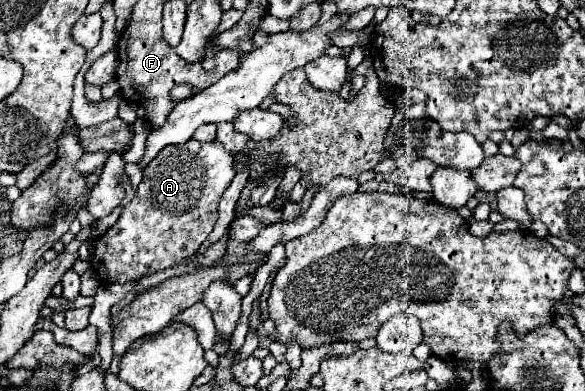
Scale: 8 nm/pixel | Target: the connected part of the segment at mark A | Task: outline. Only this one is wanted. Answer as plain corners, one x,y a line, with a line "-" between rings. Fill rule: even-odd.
190,139
184,145
164,147
144,169
142,183
120,219
92,245
92,269
104,283
128,283
174,267
194,255
208,239
218,219
222,193
234,179
234,157
218,143

